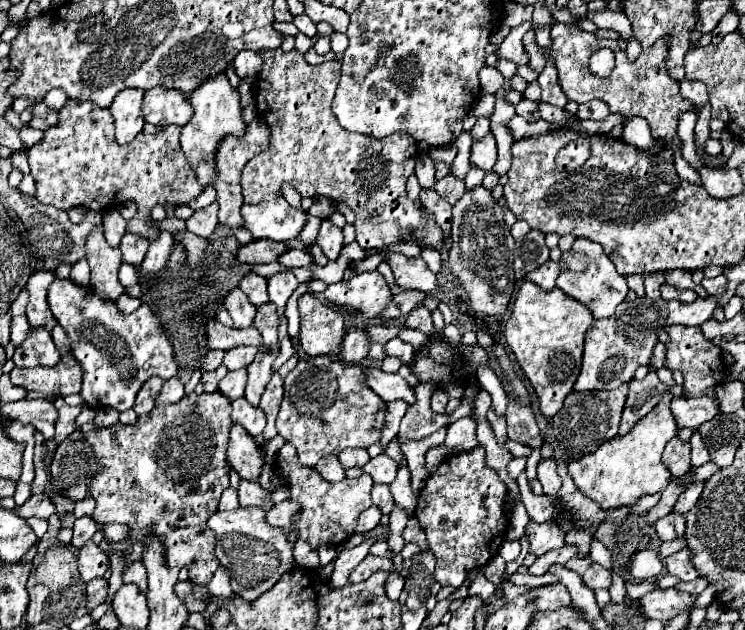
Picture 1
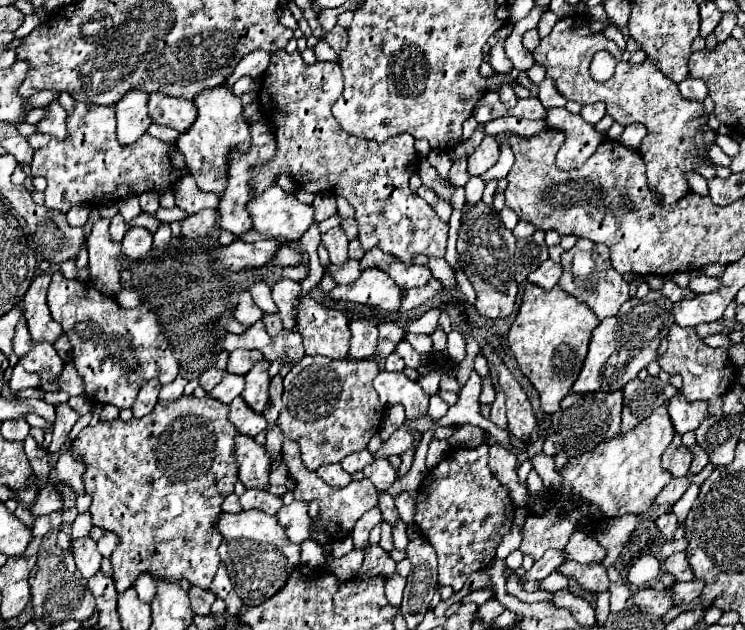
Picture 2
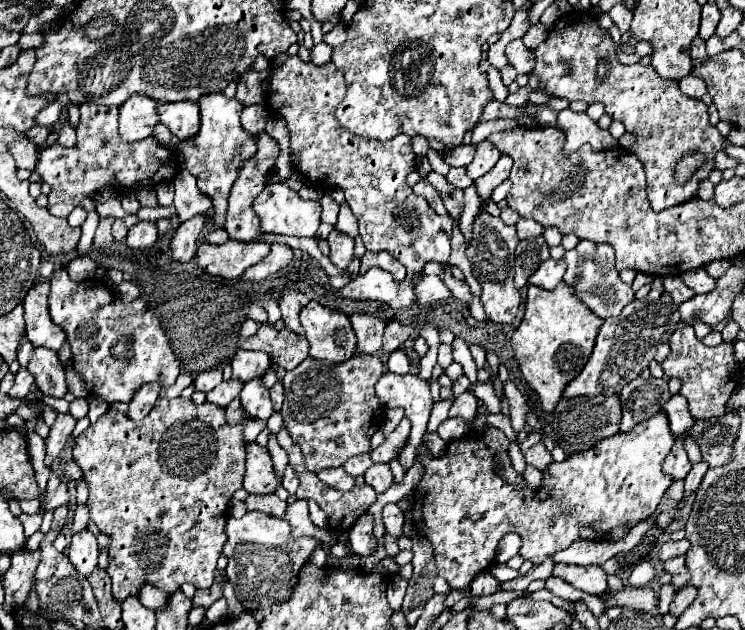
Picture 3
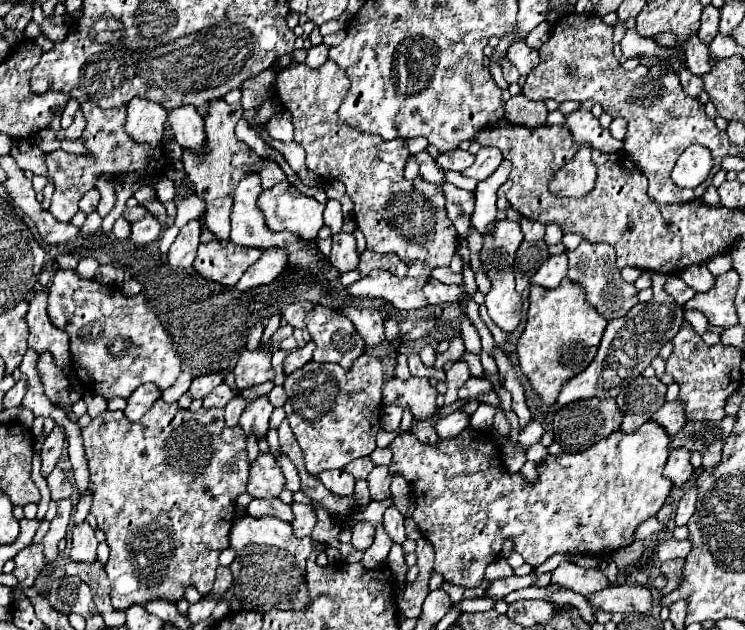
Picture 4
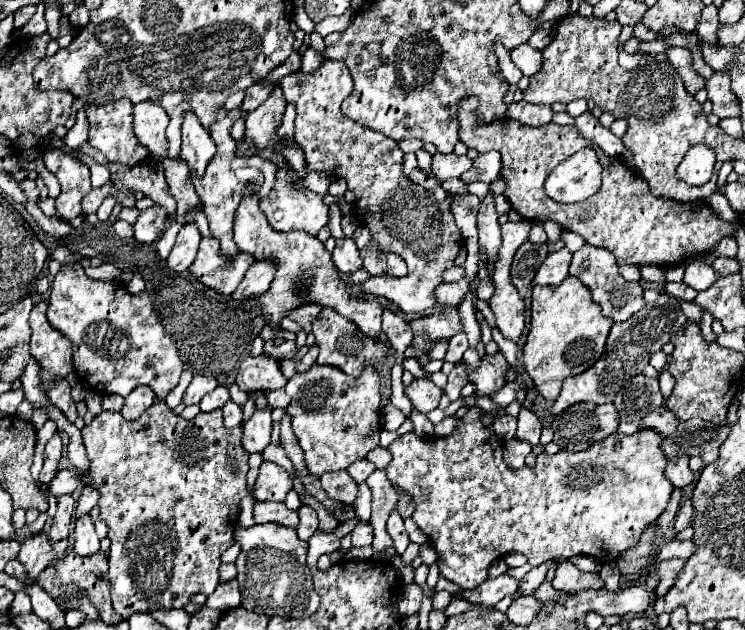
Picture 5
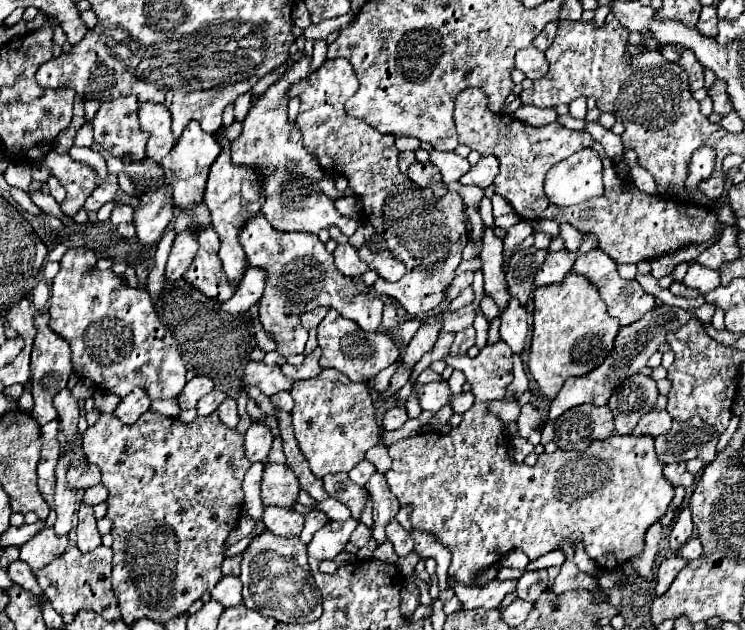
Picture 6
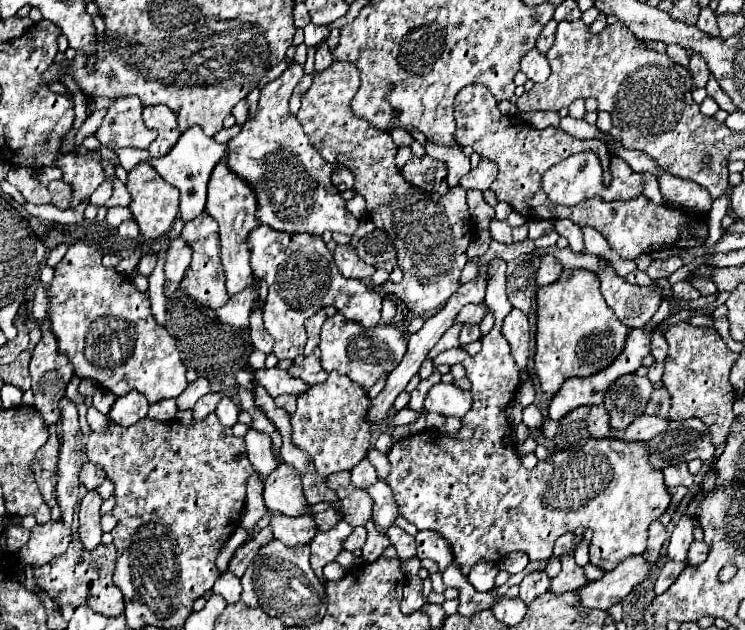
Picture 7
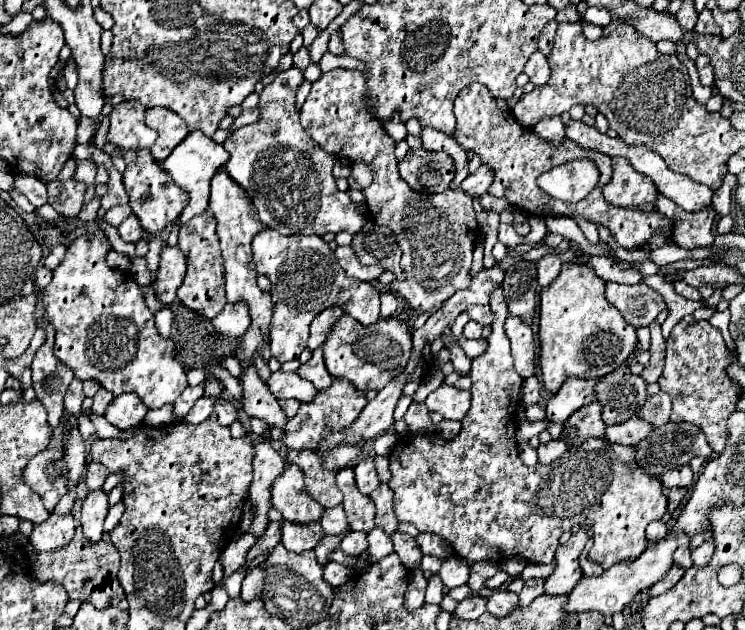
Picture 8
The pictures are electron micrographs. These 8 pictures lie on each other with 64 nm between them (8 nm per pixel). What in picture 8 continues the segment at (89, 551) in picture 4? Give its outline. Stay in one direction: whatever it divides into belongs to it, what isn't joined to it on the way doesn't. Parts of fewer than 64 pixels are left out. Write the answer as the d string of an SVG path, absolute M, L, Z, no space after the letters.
M92 490L82 502L82 516L80 516L80 526L88 542L96 544L102 540L102 524L108 512L108 496L102 490Z

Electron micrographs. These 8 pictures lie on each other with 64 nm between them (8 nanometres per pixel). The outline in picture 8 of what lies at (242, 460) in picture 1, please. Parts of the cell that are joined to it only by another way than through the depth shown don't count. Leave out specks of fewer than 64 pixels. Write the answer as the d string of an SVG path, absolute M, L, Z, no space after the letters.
M286 466L284 474L272 484L272 508L280 510L290 522L316 522L320 520L324 506L316 504L304 492L304 474L298 466Z

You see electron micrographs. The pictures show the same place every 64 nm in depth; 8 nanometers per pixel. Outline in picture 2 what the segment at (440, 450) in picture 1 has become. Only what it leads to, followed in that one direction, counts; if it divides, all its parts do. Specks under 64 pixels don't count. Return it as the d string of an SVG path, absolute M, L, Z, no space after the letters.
M432 440L432 442L430 442L430 448L428 448L428 456L426 456L426 466L428 466L428 470L430 470L432 466L436 466L436 464L444 458L446 452L448 452L448 442L446 442L446 440Z

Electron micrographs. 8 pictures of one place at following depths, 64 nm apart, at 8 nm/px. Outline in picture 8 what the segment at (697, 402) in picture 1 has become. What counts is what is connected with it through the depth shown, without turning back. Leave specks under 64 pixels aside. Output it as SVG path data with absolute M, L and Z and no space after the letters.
M634 416L630 420L626 420L624 424L614 424L606 428L606 440L608 442L618 442L624 446L636 446L640 440L648 438L648 434L652 434L656 426Z

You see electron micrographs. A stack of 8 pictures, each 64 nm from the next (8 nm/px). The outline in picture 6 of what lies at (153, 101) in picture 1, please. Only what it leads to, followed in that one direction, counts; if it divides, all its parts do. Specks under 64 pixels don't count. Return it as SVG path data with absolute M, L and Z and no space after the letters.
M198 122L186 124L178 144L172 148L168 158L164 158L160 162L160 166L164 168L164 174L166 174L166 182L172 184L172 188L174 188L174 204L178 208L190 208L192 204L202 200L202 192L204 192L204 184L206 184L206 178L208 178L210 164L216 160L220 150L222 148L214 140L214 136L204 134L204 130L200 128Z

